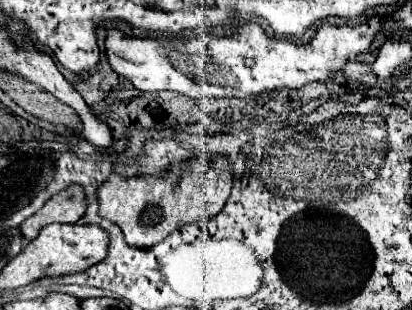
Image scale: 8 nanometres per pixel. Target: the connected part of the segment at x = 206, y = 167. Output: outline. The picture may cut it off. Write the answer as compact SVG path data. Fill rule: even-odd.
M203 155L173 165L163 177L147 175L123 179L119 175L111 175L97 191L99 217L119 225L127 245L147 249L161 243L169 233L183 225L211 219L213 215L217 215L229 199L231 187L231 163L227 159L207 159Z

